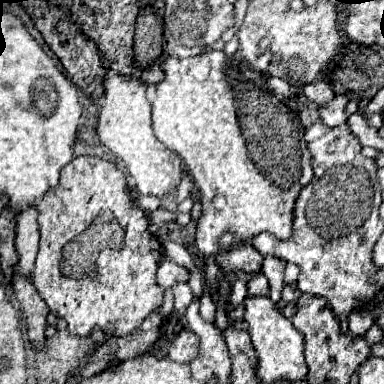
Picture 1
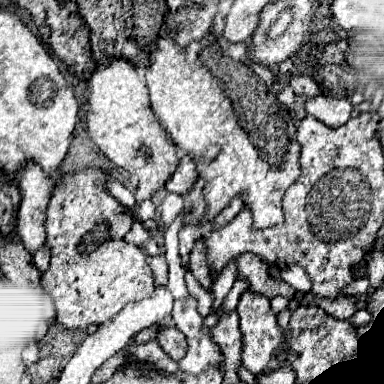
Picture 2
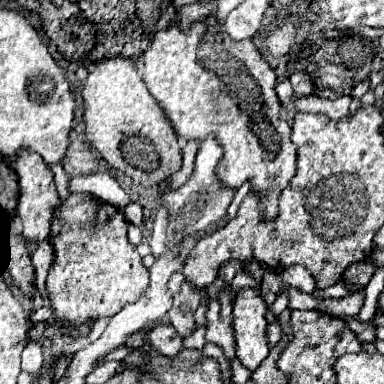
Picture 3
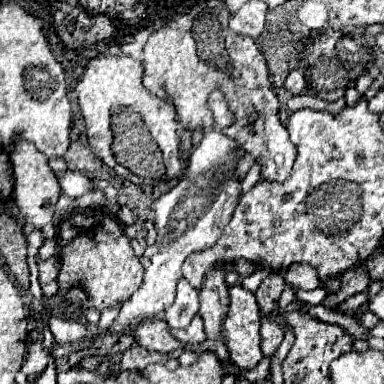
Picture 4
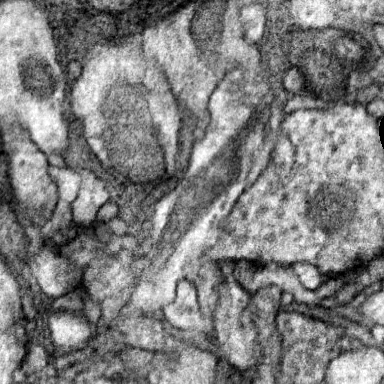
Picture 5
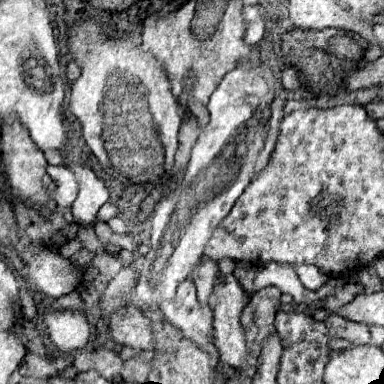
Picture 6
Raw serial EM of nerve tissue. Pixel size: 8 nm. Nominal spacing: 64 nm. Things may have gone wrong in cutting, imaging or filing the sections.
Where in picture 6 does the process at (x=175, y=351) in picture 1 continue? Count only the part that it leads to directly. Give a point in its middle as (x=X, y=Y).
(x=129, y=327)

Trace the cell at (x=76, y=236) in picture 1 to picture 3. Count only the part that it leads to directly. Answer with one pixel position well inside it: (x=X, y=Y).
(x=96, y=270)

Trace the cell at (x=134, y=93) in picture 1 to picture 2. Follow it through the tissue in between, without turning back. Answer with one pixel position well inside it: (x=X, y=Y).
(x=120, y=121)

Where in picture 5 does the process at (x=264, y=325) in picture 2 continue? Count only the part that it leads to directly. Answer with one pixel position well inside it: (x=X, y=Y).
(x=234, y=327)

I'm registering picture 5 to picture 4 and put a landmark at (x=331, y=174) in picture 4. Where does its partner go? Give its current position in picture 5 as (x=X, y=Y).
(x=331, y=174)

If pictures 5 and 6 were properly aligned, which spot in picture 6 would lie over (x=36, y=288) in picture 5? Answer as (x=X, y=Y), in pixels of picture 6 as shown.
(x=36, y=288)

